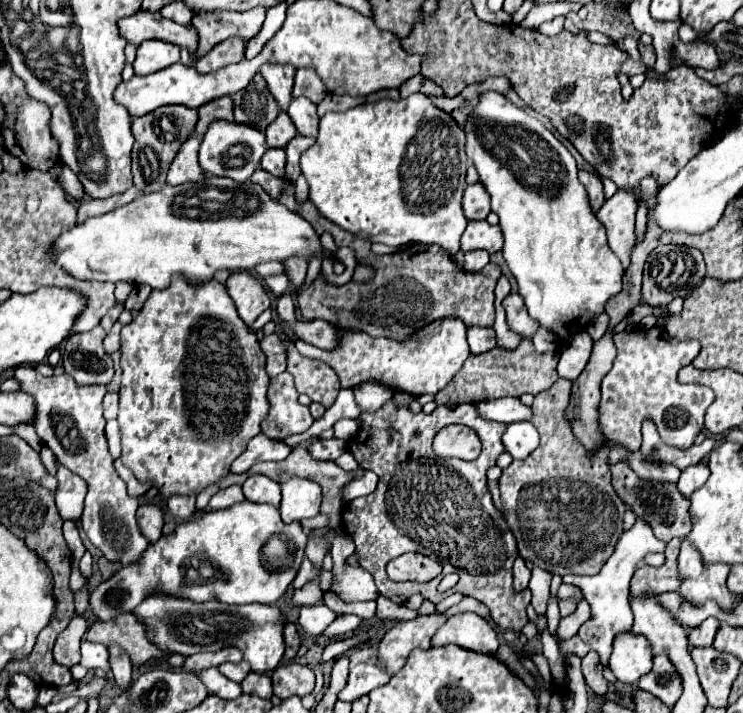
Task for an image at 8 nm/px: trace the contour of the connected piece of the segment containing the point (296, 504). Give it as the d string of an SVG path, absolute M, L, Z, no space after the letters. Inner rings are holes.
M291 478L281 484L283 500L281 500L281 518L283 522L295 522L303 518L313 518L321 508L321 486L311 480Z

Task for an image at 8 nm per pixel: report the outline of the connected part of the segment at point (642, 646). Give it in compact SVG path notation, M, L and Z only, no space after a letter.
M625 632L619 634L619 638L615 638L613 642L609 666L619 682L633 684L651 670L651 660L653 654L647 638L633 632Z

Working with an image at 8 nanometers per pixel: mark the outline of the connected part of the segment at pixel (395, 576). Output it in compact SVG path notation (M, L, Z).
M409 552L391 560L386 572L389 579L395 582L427 582L441 572L441 566L421 553Z

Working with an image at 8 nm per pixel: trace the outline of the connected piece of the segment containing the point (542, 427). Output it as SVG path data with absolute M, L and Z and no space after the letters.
M559 378L551 388L539 392L533 402L533 424L541 434L541 444L535 452L531 452L525 460L513 460L511 466L503 470L499 478L503 516L515 534L519 554L551 574L583 574L591 576L601 570L607 558L615 550L615 542L623 534L623 502L611 486L611 470L607 462L607 450L599 450L599 454L587 454L587 448L571 434L571 426L567 426L567 402L571 400L573 382L567 378Z

